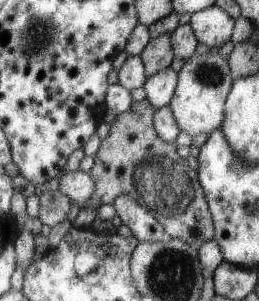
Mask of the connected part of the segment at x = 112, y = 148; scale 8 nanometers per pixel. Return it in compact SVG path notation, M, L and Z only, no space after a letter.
M145 99L132 102L128 111L117 115L108 136L102 139L97 154L93 156L94 164L88 174L91 175L95 188L89 195L87 203L81 208L96 210L101 205L112 203L119 195L129 195L140 205L146 206L161 222L166 235L197 247L204 240L213 239L213 219L202 186L199 184L197 172L190 168L187 158L182 158L176 152L177 147L173 143L165 142L157 136L153 126L155 111L150 102Z

